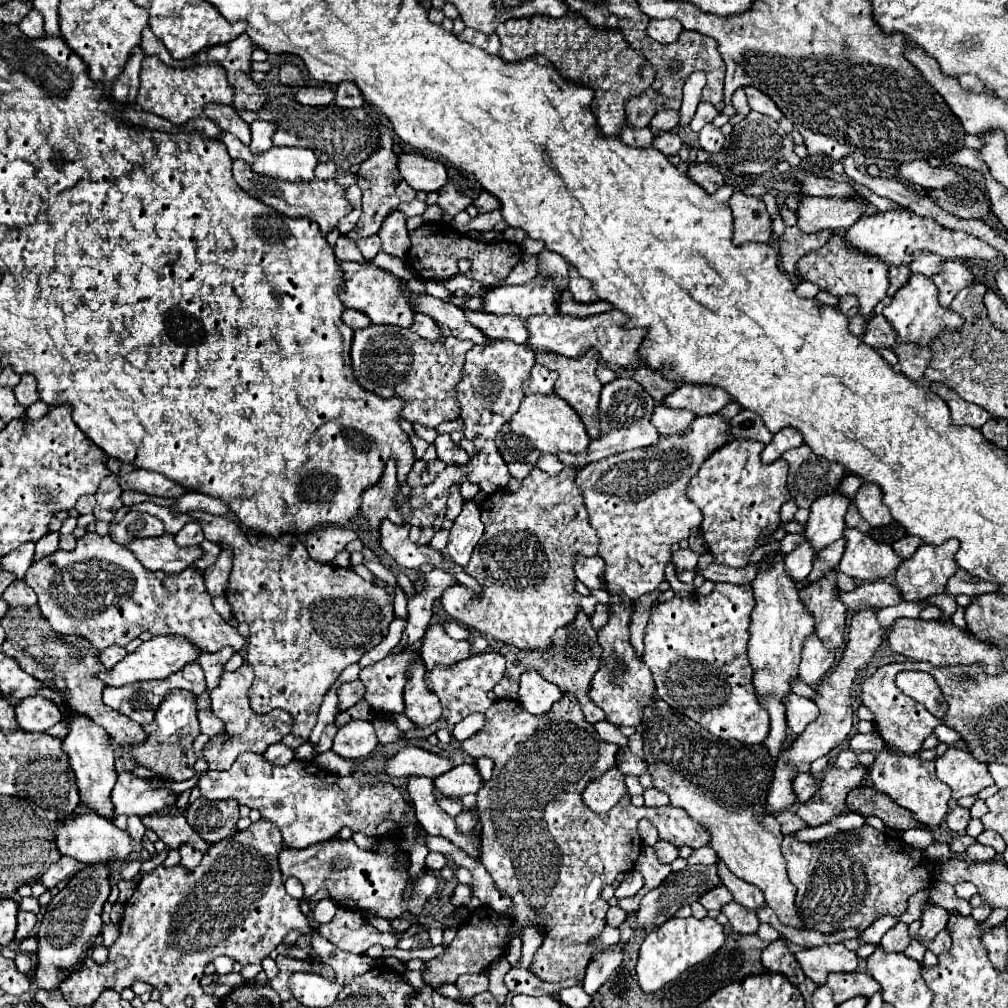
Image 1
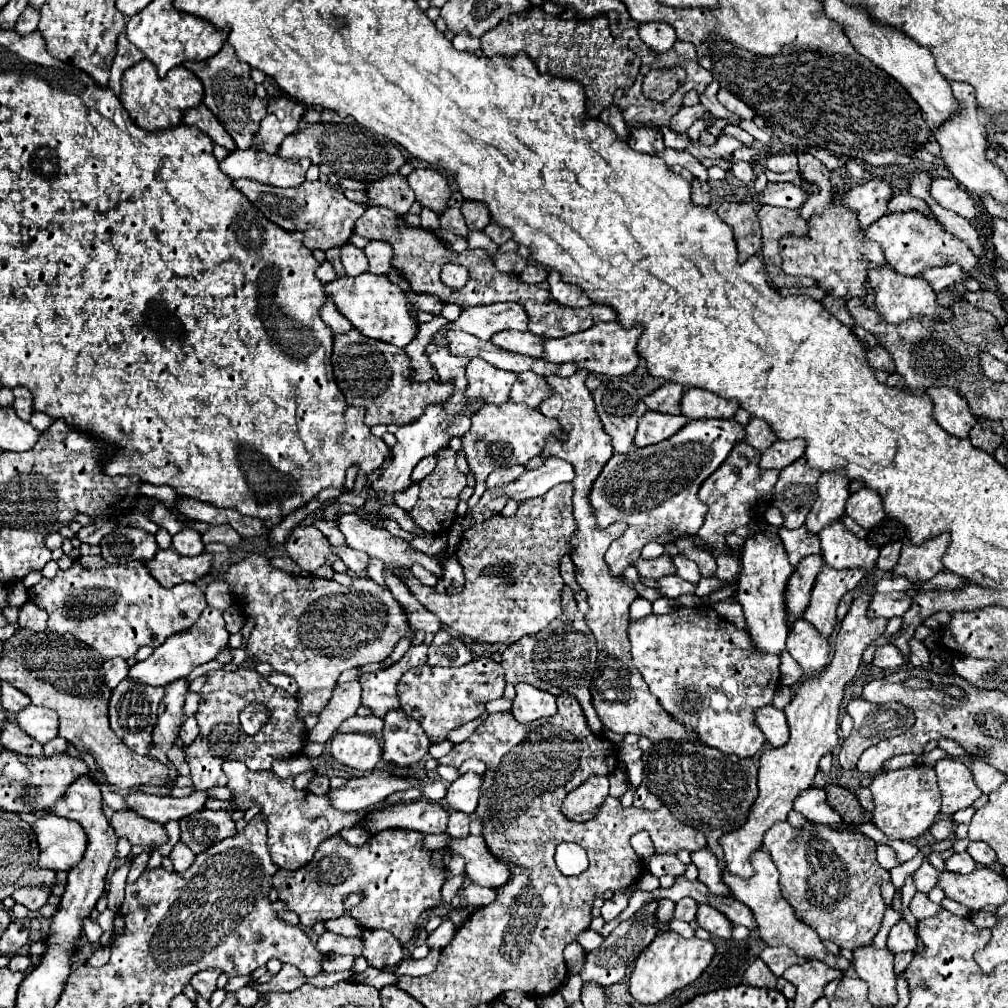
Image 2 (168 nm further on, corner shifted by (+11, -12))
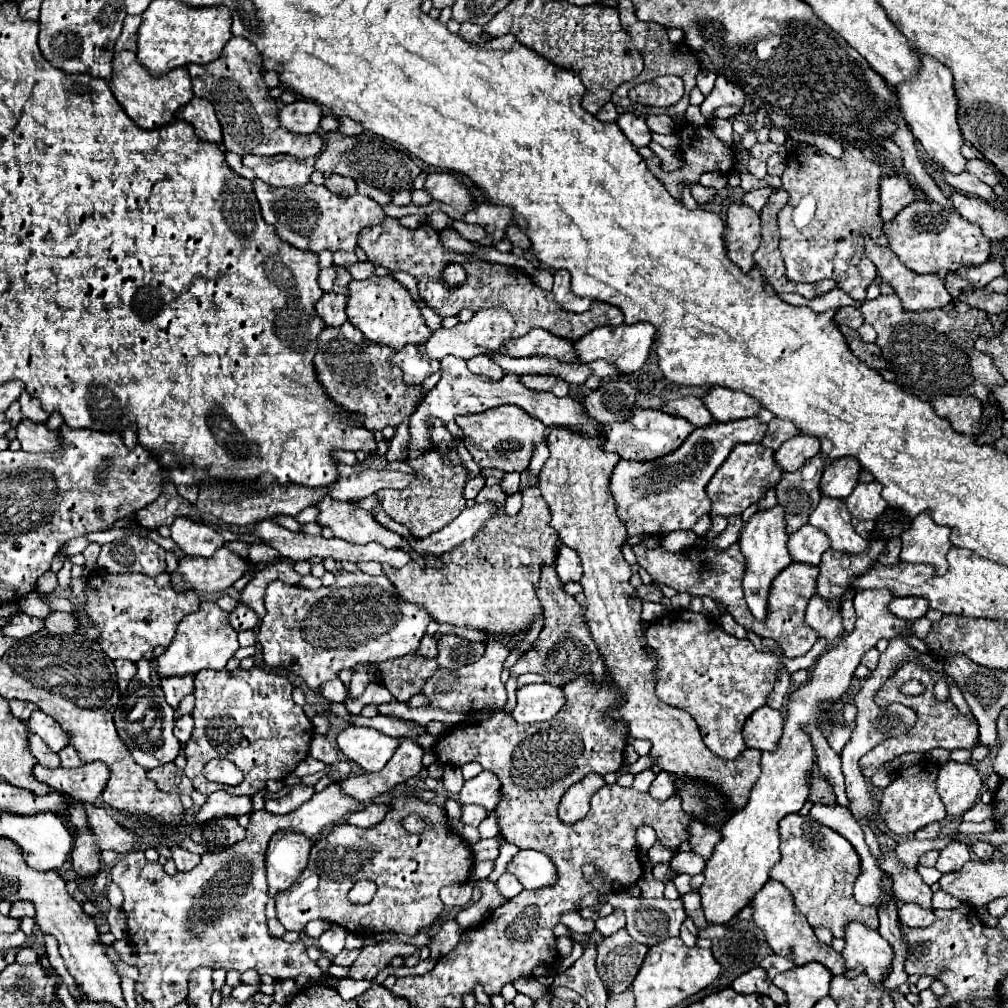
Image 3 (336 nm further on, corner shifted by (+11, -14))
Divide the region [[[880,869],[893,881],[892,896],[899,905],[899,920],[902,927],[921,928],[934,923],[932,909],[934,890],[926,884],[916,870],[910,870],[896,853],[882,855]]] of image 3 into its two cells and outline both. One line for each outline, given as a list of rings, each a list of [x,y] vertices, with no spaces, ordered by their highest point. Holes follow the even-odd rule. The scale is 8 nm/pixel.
[[[896,853],[882,855],[880,869],[886,872],[893,881],[892,896],[898,905],[912,903],[926,910],[932,909],[934,890],[926,884],[916,870],[910,870]]]
[[[902,904],[898,908],[900,925],[907,928],[921,928],[934,923],[934,909],[920,908],[917,904]]]

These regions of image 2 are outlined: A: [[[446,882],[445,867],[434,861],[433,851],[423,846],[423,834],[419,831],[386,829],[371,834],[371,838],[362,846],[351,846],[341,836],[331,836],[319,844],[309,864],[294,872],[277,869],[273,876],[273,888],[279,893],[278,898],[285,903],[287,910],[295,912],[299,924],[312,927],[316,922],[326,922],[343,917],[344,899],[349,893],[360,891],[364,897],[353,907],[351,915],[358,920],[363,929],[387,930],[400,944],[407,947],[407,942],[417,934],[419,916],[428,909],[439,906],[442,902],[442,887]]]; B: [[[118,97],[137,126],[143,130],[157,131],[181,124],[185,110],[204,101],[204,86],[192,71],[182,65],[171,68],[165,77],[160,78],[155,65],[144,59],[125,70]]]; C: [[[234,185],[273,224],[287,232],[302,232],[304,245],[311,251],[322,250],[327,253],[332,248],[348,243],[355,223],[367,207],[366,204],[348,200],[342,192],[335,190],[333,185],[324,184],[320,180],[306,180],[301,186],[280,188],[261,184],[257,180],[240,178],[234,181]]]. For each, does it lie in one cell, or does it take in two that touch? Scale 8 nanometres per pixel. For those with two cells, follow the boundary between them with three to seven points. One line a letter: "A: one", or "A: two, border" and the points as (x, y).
A: one
B: one
C: one

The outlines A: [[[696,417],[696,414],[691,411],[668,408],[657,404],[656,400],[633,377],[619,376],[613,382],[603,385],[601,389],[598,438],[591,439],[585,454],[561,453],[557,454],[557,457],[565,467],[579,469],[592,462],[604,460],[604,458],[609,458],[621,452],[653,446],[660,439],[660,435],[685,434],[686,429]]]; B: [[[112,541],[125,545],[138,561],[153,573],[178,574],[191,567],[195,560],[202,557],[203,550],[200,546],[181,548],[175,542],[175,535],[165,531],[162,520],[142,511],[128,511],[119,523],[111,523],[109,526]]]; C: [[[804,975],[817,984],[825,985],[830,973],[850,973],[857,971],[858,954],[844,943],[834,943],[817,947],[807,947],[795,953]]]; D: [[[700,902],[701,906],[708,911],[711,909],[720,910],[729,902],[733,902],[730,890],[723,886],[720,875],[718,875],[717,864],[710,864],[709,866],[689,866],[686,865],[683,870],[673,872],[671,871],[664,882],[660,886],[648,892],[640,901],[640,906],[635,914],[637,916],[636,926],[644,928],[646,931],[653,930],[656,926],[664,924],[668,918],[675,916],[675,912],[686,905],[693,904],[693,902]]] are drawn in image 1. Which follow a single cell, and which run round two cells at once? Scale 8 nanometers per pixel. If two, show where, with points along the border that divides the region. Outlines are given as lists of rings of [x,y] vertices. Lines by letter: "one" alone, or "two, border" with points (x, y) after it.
A: two, border (657, 404), (650, 416), (650, 423), (661, 434)
B: two, border (165, 532), (156, 536), (132, 538), (125, 545)
C: one
D: two, border (722, 885), (706, 891), (698, 900)

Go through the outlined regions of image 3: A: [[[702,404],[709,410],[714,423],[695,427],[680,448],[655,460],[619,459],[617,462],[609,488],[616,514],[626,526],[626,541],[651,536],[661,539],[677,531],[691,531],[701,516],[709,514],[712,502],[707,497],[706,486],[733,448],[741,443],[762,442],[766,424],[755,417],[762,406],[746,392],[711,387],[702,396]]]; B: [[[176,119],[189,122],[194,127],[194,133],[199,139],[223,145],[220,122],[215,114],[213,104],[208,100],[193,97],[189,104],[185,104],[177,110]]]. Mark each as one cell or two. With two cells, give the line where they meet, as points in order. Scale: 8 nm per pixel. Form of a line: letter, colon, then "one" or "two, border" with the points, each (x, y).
A: two, border (754, 417), (742, 417), (740, 419), (714, 423)
B: one

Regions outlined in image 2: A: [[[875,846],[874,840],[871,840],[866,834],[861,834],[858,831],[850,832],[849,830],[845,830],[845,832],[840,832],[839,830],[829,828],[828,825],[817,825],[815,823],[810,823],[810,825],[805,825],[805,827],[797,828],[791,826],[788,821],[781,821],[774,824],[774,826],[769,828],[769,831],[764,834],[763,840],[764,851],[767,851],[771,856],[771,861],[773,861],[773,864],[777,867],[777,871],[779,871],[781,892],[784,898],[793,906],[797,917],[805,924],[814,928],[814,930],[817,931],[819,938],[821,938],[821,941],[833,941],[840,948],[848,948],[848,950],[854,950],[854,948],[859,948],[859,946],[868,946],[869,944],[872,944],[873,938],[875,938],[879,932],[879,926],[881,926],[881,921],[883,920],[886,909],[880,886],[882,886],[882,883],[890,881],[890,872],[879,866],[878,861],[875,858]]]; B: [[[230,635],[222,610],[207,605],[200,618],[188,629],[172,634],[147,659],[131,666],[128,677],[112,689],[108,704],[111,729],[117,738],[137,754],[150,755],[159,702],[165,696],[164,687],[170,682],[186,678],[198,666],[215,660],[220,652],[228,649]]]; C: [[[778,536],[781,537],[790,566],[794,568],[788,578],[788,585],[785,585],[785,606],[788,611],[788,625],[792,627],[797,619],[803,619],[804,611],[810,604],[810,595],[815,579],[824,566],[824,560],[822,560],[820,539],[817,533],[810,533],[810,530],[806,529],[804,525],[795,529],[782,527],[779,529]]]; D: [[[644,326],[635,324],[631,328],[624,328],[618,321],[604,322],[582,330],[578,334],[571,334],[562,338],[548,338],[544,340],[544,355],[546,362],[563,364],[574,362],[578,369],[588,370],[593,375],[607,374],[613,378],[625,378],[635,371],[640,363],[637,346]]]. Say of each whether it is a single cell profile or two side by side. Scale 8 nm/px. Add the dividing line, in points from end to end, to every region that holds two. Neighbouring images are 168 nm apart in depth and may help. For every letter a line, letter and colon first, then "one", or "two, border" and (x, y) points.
A: one
B: two, border (128, 677), (148, 685), (163, 687)
C: two, border (821, 555), (817, 553), (807, 556), (795, 569)
D: one

